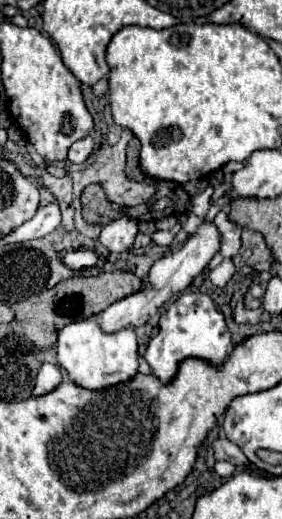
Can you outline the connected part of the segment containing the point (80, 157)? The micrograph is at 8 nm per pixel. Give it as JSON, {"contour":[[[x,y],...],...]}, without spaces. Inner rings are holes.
{"contour":[[[86,135],[86,137],[72,143],[72,147],[68,151],[68,159],[72,163],[84,163],[90,157],[92,149],[94,149],[94,139],[92,139],[92,135]]]}

